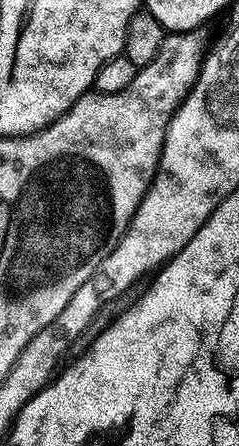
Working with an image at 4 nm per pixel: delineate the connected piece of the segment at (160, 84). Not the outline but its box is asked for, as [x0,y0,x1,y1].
[29,30,207,230]

